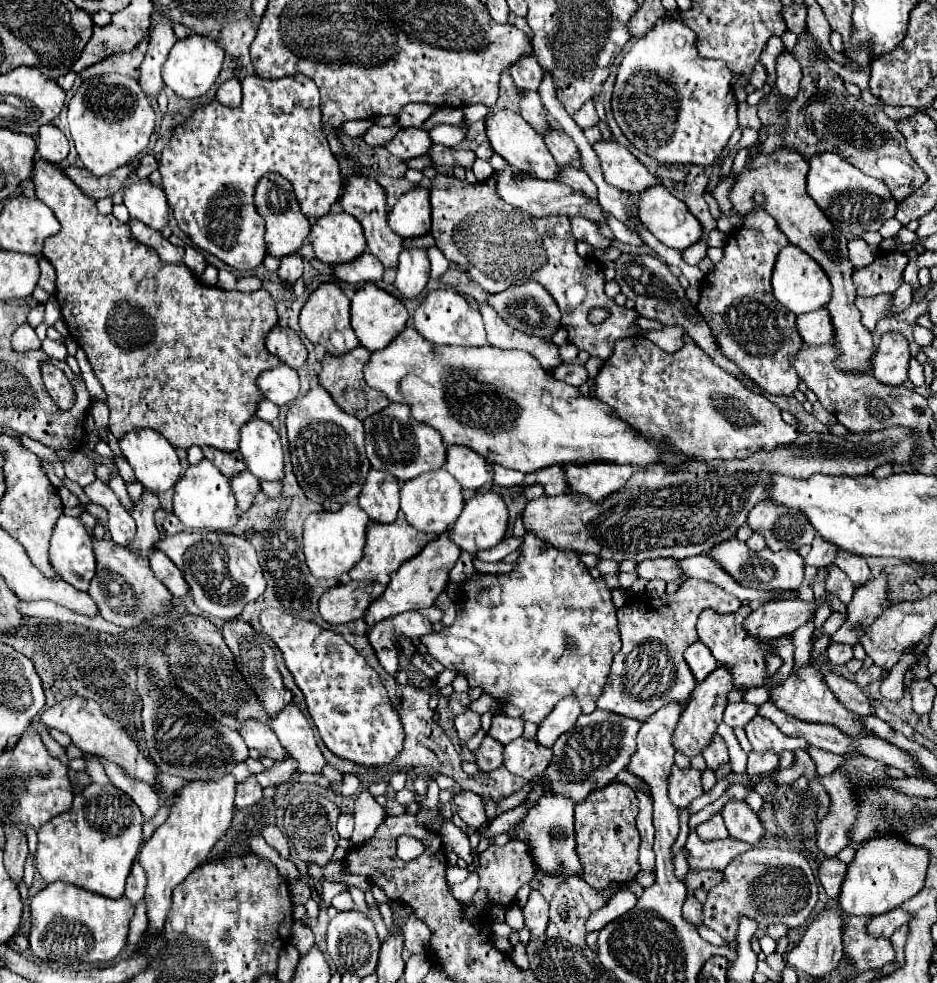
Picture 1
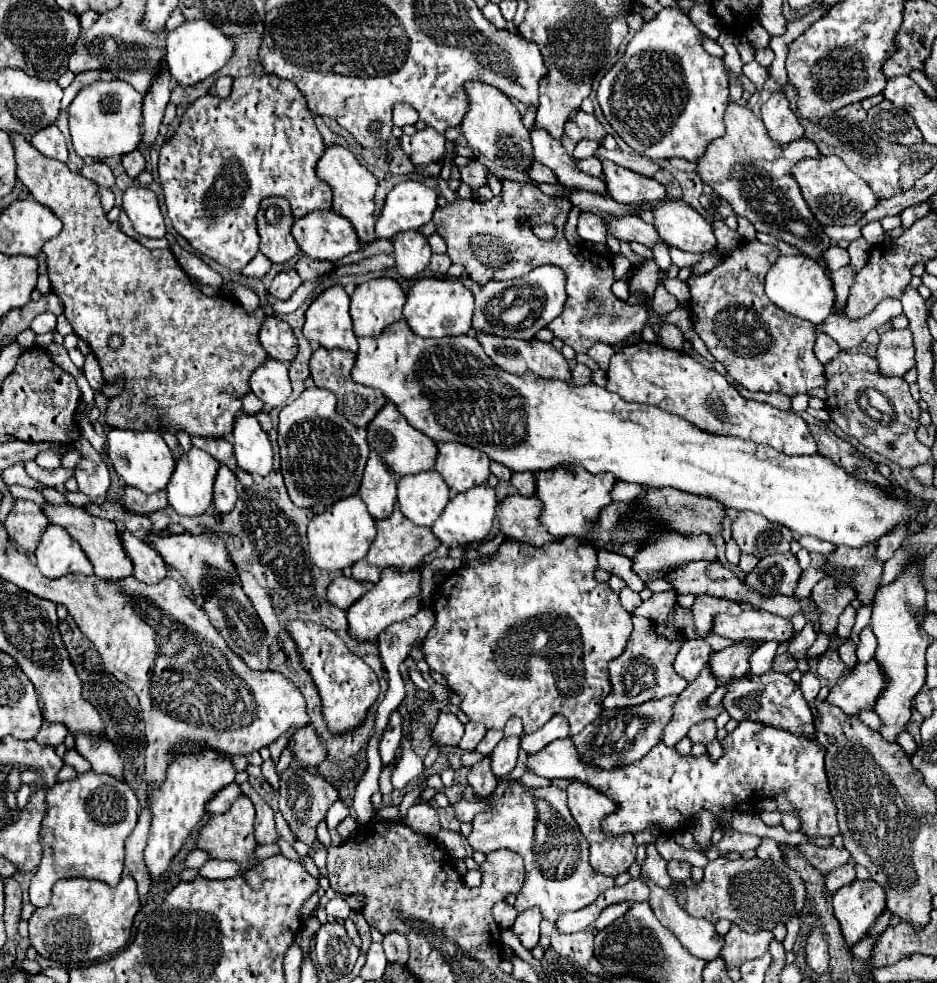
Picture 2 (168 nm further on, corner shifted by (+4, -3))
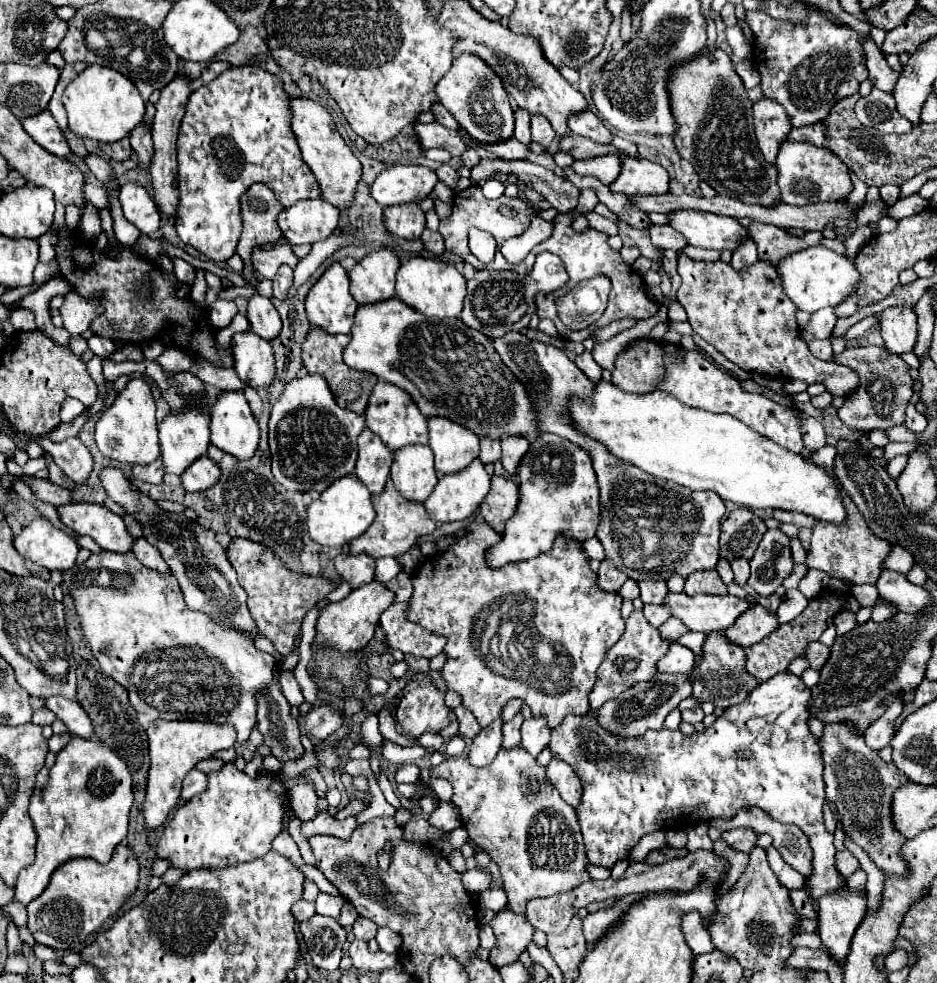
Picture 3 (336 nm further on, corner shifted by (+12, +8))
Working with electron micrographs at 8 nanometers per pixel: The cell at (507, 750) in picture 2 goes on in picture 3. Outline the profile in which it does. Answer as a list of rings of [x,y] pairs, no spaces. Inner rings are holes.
[[[517,714],[513,720],[503,724],[503,746],[505,748],[517,746],[521,742],[521,734],[519,734],[521,724],[523,724],[523,716],[521,714]]]

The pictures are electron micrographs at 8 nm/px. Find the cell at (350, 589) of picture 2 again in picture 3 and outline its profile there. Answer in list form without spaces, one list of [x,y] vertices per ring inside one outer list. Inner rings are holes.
[[[337,554],[335,568],[341,574],[341,578],[351,584],[351,588],[359,588],[359,586],[373,580],[375,560],[369,558],[369,554],[357,554],[357,556]]]

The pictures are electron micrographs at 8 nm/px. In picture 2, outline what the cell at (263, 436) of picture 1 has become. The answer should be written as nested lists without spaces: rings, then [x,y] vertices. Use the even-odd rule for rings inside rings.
[[[239,415],[233,425],[233,451],[237,467],[251,475],[269,475],[273,465],[273,449],[267,433],[253,415]]]

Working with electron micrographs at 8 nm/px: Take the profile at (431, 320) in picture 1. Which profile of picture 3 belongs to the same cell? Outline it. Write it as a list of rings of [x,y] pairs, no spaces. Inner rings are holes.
[[[413,256],[407,262],[403,262],[397,272],[397,298],[425,316],[457,318],[463,310],[465,294],[467,294],[467,286],[463,274],[453,264],[443,260]]]

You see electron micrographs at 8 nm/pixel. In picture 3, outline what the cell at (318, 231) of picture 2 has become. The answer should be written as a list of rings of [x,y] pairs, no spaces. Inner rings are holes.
[[[323,198],[299,200],[277,216],[277,224],[291,244],[315,244],[335,232],[339,226],[339,210]]]

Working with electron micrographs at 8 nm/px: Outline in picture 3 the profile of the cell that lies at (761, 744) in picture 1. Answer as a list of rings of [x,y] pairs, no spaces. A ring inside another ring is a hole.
[[[789,672],[775,674],[767,682],[749,692],[747,700],[727,708],[705,732],[685,736],[681,730],[649,730],[641,738],[617,738],[601,730],[593,712],[583,716],[569,716],[551,732],[551,752],[565,760],[581,780],[583,796],[575,808],[581,826],[585,856],[591,864],[613,868],[615,862],[625,860],[629,850],[645,836],[657,830],[669,830],[677,826],[689,826],[707,822],[711,818],[731,820],[743,806],[757,806],[771,818],[799,826],[813,848],[813,866],[807,880],[813,900],[819,900],[827,892],[845,888],[845,880],[835,868],[833,834],[823,824],[825,782],[823,782],[823,758],[817,740],[809,732],[807,721],[809,688],[799,676]]]

